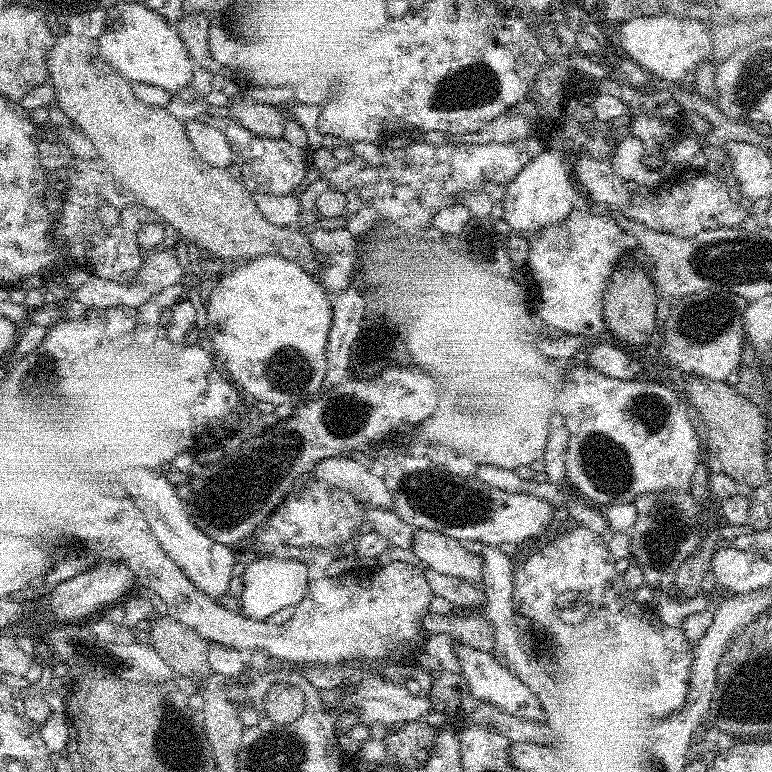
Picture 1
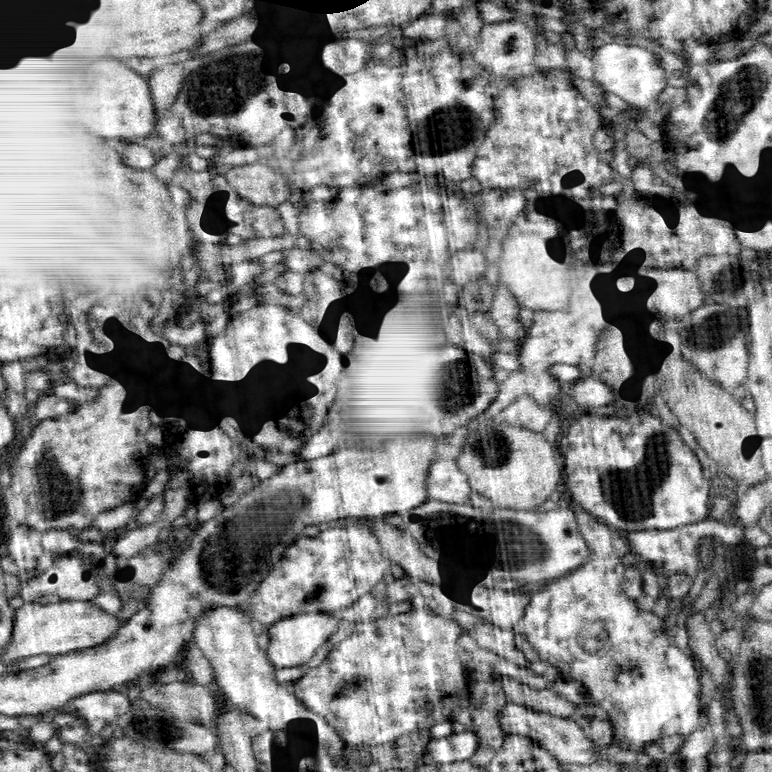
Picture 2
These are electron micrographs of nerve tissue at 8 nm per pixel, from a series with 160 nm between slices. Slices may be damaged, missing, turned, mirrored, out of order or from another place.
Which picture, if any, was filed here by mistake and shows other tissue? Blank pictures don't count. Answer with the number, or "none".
none

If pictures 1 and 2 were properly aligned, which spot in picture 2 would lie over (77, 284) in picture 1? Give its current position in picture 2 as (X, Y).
(73, 356)

